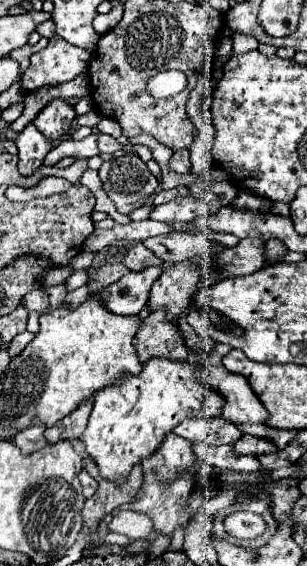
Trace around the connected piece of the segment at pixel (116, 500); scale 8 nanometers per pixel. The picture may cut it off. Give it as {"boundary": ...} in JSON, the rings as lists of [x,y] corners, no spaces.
{"boundary":[[[77,445],[77,447],[85,459],[85,471],[99,483],[97,493],[85,501],[85,507],[81,511],[83,527],[89,531],[89,535],[93,535],[105,515],[109,515],[113,509],[125,505],[125,503],[131,503],[137,497],[137,493],[143,485],[143,473],[141,473],[141,467],[133,467],[129,481],[123,485],[115,485],[103,477],[99,477],[99,469],[95,467],[95,463],[89,459],[89,455],[85,455],[81,445]]]}

